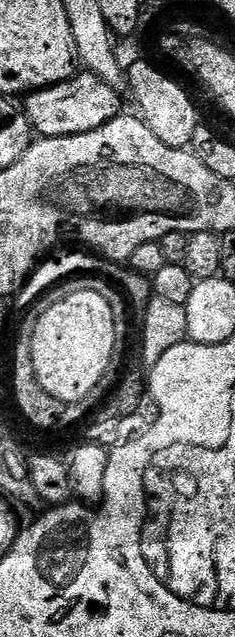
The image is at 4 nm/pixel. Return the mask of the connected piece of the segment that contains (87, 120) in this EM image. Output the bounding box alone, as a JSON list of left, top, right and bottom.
[23,71,122,137]

